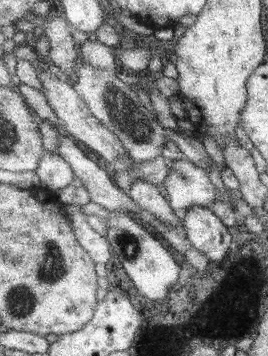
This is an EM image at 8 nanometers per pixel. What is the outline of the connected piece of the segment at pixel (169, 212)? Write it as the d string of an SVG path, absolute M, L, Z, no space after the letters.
M138 178L128 193L138 202L138 206L142 206L144 210L156 216L156 220L160 220L168 226L178 226L180 224L178 218L174 216L171 201L162 196L159 186Z

